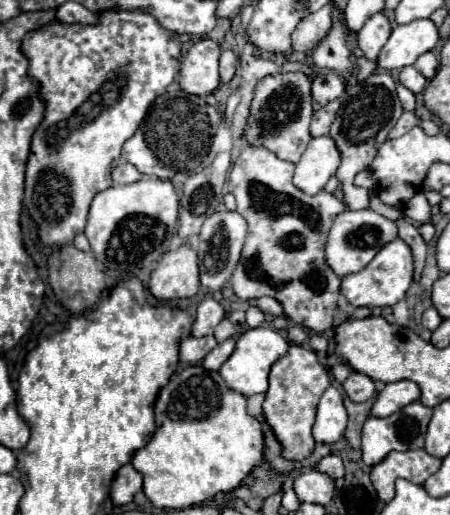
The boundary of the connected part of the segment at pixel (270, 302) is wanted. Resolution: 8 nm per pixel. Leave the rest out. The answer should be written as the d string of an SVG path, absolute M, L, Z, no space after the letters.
M261 297L261 299L255 301L255 305L257 305L263 313L271 313L271 315L275 315L275 317L283 315L283 305L281 305L275 297Z

